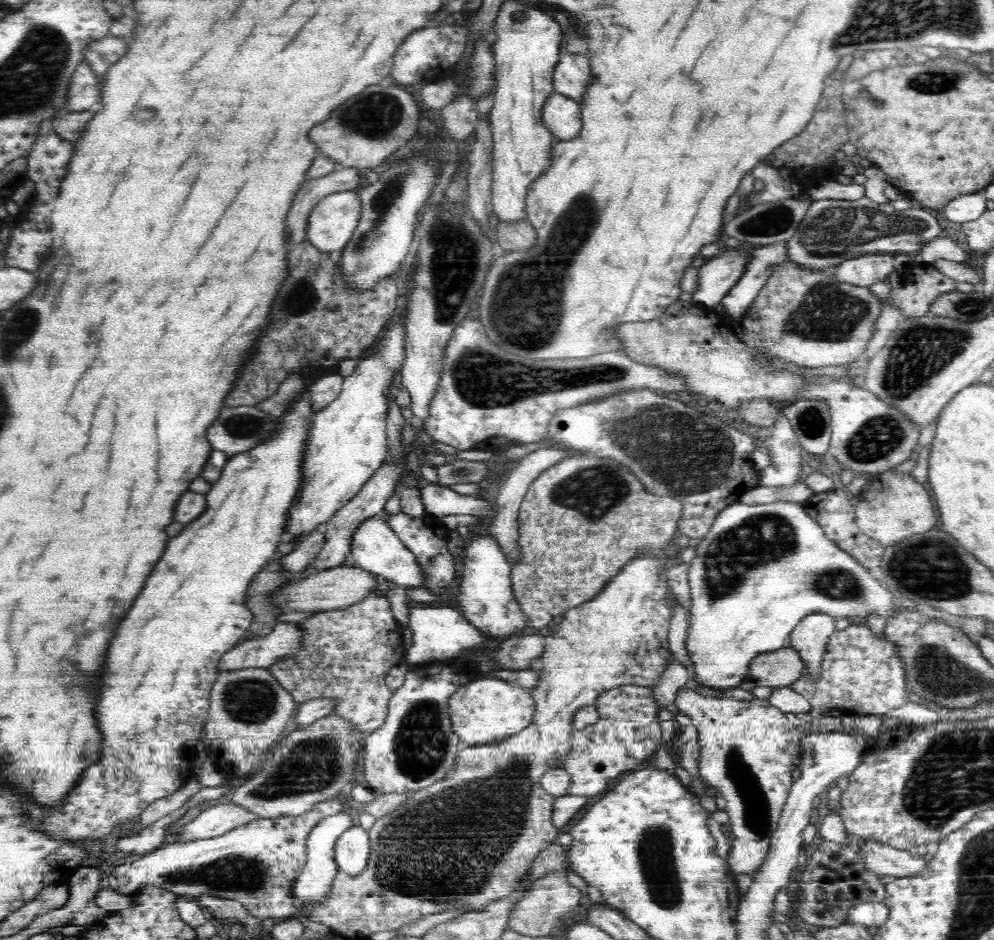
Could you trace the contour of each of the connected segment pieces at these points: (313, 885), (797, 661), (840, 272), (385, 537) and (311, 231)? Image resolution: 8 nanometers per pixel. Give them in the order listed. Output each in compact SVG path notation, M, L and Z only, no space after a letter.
M340 811L338 814L320 819L320 822L314 826L312 833L308 834L306 840L307 860L304 865L302 874L296 878L294 882L293 894L302 902L302 910L306 910L306 906L312 906L312 902L322 902L330 896L332 884L334 884L334 876L338 874L338 865L334 860L334 846L340 838L340 834L347 832L353 828L352 817L347 811Z
M788 645L754 658L747 680L755 682L755 686L790 687L800 678L803 666L799 652Z
M866 253L835 266L837 280L853 286L869 287L875 282L886 281L894 271L891 253Z
M370 516L364 520L352 534L350 552L356 561L355 567L373 573L380 580L390 581L396 585L418 589L425 586L425 573L412 551L399 539L399 536L381 519L381 516Z
M355 191L329 194L311 211L305 238L322 252L340 251L352 238L361 213L360 199Z

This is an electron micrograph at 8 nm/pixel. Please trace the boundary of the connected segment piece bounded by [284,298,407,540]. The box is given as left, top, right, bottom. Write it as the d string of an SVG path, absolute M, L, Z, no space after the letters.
M407 298L372 348L359 360L354 372L343 378L341 393L326 408L314 414L303 454L301 483L288 509L284 539L306 537L318 524L327 523L386 461L386 396L394 374L401 370L405 359L403 322L406 307Z

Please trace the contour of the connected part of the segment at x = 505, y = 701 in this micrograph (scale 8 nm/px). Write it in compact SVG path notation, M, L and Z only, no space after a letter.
M491 676L478 677L470 680L468 684L462 686L452 697L448 698L448 712L452 729L461 740L461 748L476 745L490 745L498 743L505 738L524 730L526 726L533 724L535 704L532 697L532 689L526 690L513 682L500 680L498 677Z

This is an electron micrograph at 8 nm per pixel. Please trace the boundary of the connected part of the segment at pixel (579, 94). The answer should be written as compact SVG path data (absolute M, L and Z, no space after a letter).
M563 54L554 67L552 76L555 92L582 104L590 86L589 57L582 54Z

